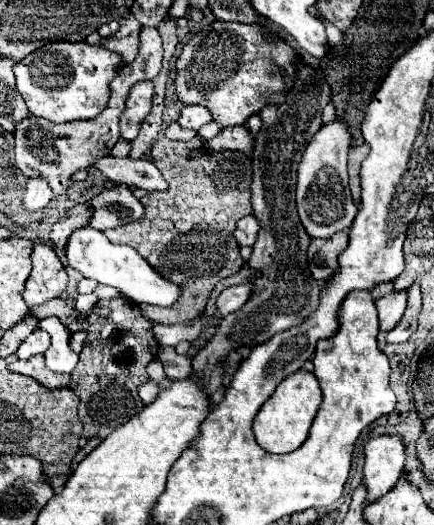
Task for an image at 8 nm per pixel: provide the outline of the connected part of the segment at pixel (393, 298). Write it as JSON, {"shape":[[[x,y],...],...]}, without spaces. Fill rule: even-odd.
{"shape":[[[406,290],[384,294],[376,300],[378,314],[380,314],[380,330],[390,332],[402,318],[406,310]]]}

